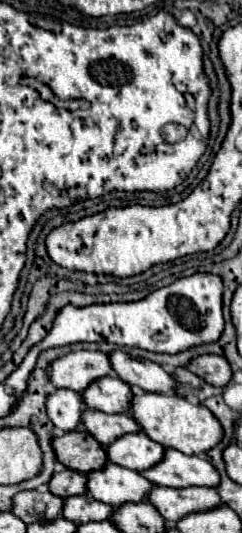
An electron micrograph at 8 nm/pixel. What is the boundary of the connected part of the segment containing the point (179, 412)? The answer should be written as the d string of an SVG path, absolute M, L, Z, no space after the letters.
M139 392L131 400L131 416L143 426L145 434L165 448L175 448L183 454L205 454L223 438L223 426L201 404L191 404L177 394L149 394Z

